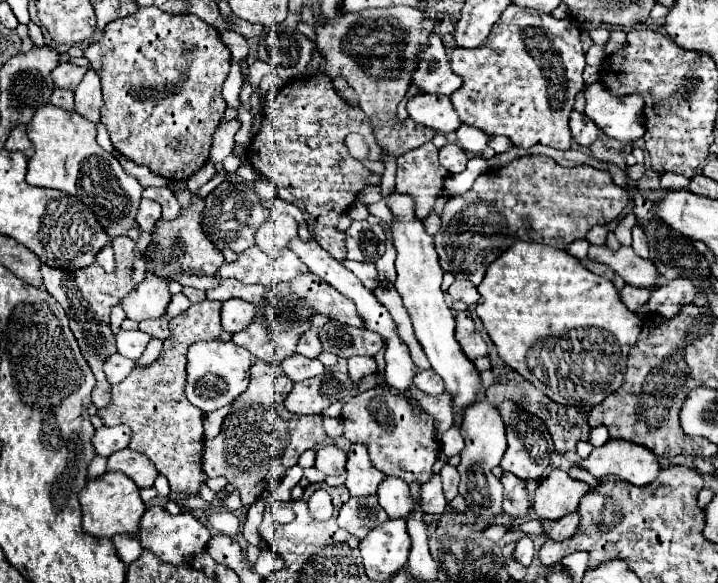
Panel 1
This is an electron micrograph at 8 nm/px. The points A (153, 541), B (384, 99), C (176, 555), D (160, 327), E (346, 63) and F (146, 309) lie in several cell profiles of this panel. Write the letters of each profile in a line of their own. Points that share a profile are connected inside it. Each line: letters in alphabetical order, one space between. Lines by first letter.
A C
B E
D
F

